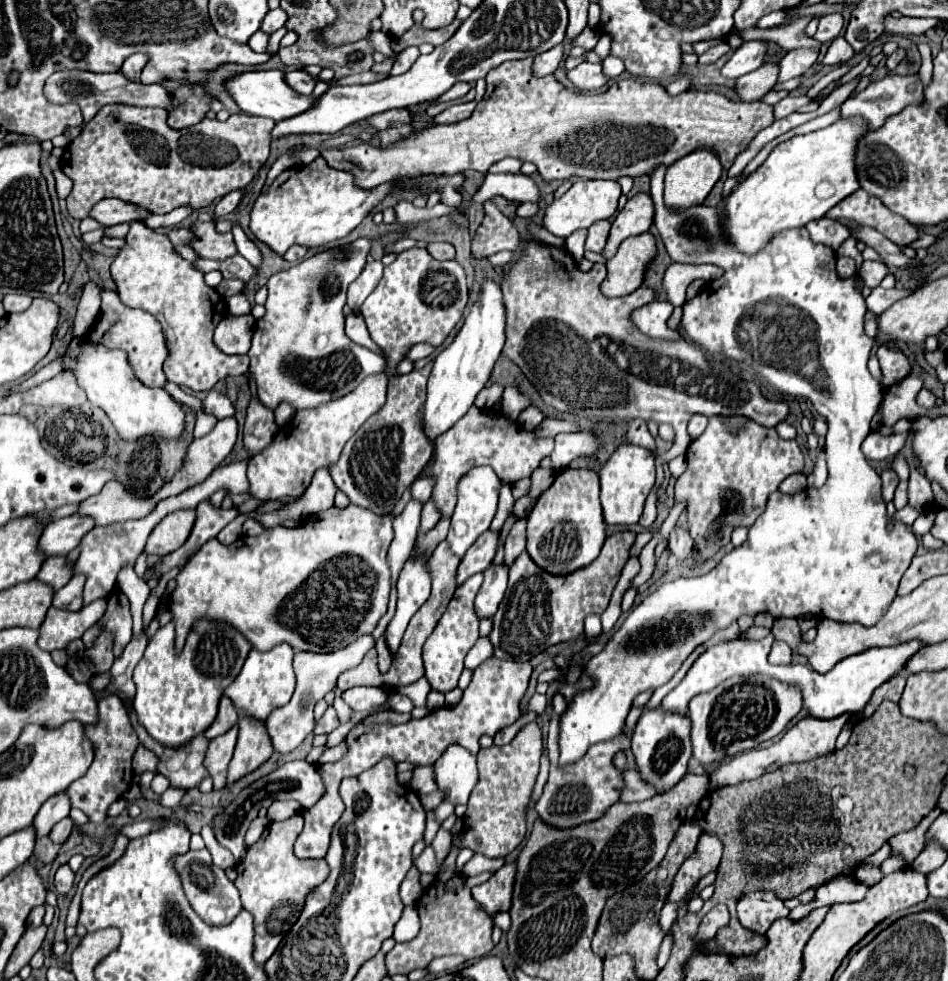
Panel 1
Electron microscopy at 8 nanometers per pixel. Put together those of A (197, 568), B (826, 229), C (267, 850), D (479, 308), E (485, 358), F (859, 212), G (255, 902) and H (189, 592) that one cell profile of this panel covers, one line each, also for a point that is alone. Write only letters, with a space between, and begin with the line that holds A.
A H
B
C G
D E
F

